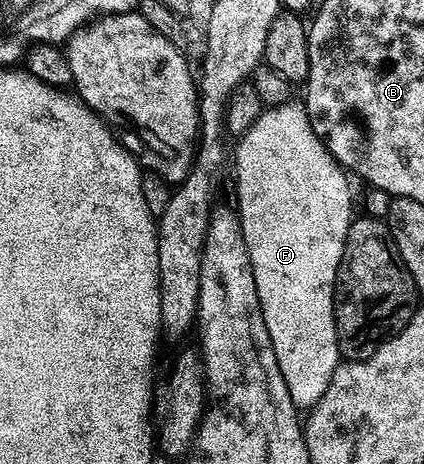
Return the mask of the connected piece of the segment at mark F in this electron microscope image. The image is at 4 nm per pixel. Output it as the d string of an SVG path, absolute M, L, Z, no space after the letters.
M290 100L281 106L270 106L262 109L261 114L247 128L247 132L236 139L237 142L237 202L235 209L241 215L243 240L247 244L247 252L251 260L251 268L255 276L255 288L259 292L259 304L263 312L263 324L267 324L267 336L271 336L271 348L275 348L275 360L279 360L279 372L283 372L283 380L287 380L287 392L291 392L291 400L298 408L312 408L327 392L327 384L331 384L331 376L342 361L337 347L337 329L333 315L333 285L337 283L337 269L341 266L343 248L347 240L349 226L353 223L355 211L353 201L355 195L347 190L347 176L340 162L319 140L315 128L311 128L311 120L307 116L304 105L300 101Z

